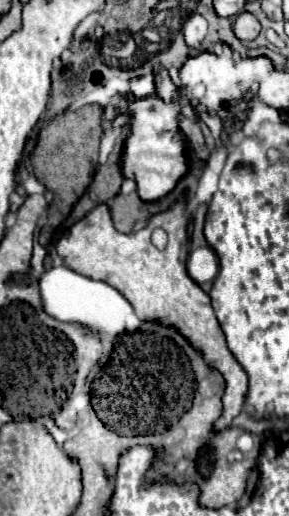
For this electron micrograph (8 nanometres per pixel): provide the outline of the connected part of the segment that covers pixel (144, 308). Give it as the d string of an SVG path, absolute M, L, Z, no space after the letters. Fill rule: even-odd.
M179 201L169 211L155 215L141 231L125 235L113 227L109 207L97 205L81 221L71 225L63 233L63 237L55 243L55 249L63 263L75 273L89 279L105 281L115 287L133 305L135 315L141 321L157 321L179 331L191 343L191 347L203 355L205 363L223 375L223 413L213 425L213 431L219 433L231 423L235 415L243 411L243 397L247 395L247 375L243 373L235 357L231 357L231 351L225 345L225 337L211 309L209 295L187 275L187 217L183 215L183 209L185 203ZM157 227L165 229L169 235L169 243L163 251L159 251L151 243L151 231Z

